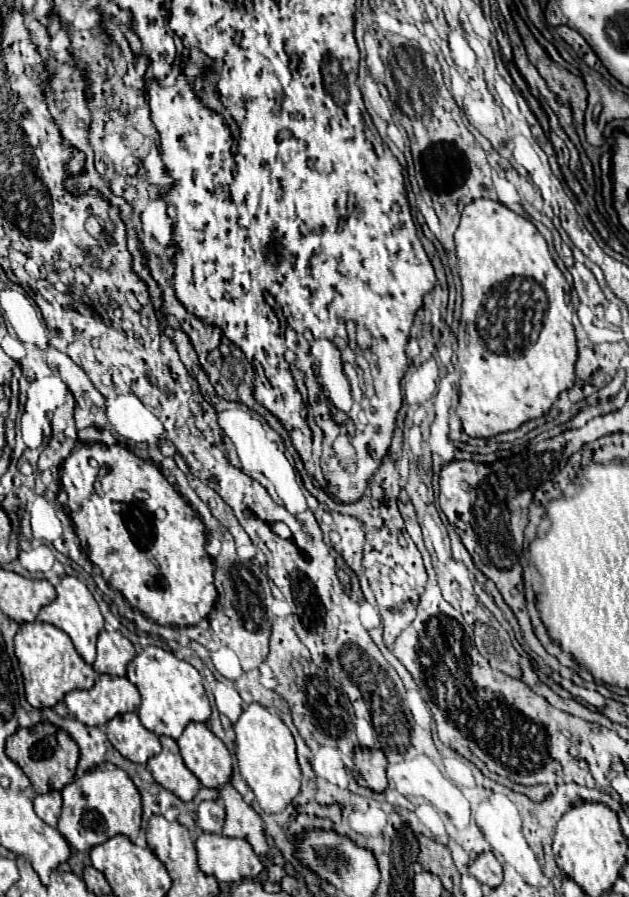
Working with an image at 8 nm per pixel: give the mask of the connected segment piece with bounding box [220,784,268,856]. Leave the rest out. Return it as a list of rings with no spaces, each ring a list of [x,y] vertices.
[[[230,784],[220,790],[220,798],[226,808],[226,826],[222,834],[228,838],[244,838],[252,850],[256,850],[256,856],[266,856],[268,844],[264,838],[262,818],[252,810],[252,806],[242,800],[242,796]]]

